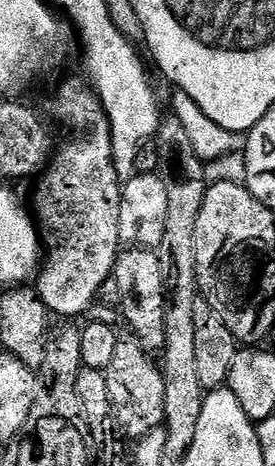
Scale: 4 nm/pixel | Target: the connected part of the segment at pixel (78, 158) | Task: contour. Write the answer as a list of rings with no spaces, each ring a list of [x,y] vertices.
[[[87,82],[64,83],[52,99],[52,115],[72,134],[72,140],[53,154],[46,170],[39,176],[40,215],[46,226],[52,230],[56,248],[47,252],[46,262],[39,272],[38,294],[53,316],[80,315],[96,299],[104,282],[113,278],[120,242],[120,192],[122,184],[115,173],[112,160],[111,125],[107,113],[96,91]]]

